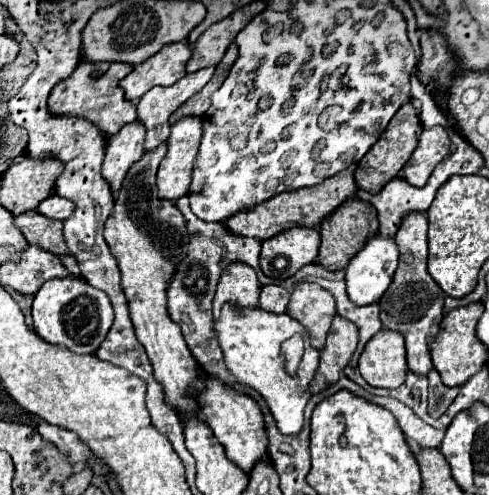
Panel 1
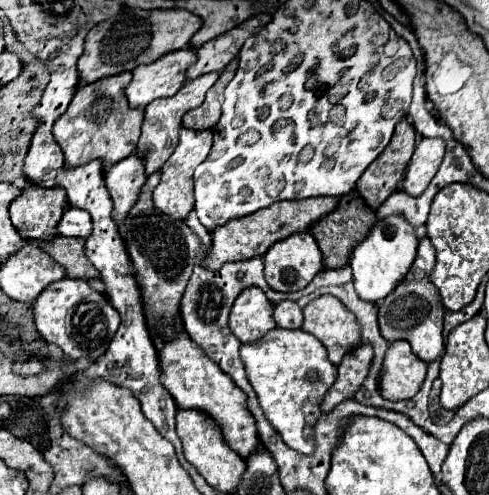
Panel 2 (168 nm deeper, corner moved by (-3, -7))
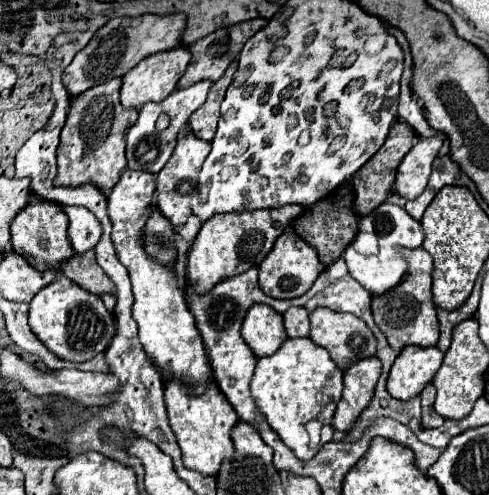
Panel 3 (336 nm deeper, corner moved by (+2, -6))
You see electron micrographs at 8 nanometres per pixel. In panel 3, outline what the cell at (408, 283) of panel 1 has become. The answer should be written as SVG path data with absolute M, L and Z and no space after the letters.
M418 247L412 251L410 267L402 283L372 299L374 321L380 327L380 331L386 335L394 351L402 351L408 345L428 347L438 343L438 319L436 319L436 307L432 303L432 293L430 293L430 285L432 285L430 273L432 273L432 257L422 247Z

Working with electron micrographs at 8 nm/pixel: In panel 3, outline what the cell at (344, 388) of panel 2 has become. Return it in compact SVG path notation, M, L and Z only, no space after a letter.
M376 357L354 363L348 371L344 371L344 395L332 419L332 427L336 431L348 433L352 429L360 413L368 407L380 373L382 373L382 363Z

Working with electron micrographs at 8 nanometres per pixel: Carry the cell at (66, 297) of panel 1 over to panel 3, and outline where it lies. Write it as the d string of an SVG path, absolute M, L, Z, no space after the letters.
M56 275L56 279L46 285L32 301L30 301L30 329L32 333L60 359L66 361L88 361L98 353L106 351L114 333L116 321L114 315L108 313L102 299L88 291L82 291L74 281L66 275Z

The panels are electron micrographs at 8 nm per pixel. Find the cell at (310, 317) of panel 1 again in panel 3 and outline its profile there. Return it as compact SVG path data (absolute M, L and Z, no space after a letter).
M316 309L310 313L310 323L312 323L312 331L310 331L310 339L324 347L330 357L334 359L334 363L346 371L348 367L352 367L356 361L360 359L368 359L368 357L374 357L376 355L376 337L374 333L368 329L368 325L356 317L356 315L350 315L350 313L334 313L334 311L328 311L328 309Z

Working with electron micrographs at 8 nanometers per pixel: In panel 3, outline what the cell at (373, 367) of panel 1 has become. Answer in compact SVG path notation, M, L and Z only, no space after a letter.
M410 345L400 351L388 375L388 393L400 401L408 401L422 393L442 365L444 353L438 347Z

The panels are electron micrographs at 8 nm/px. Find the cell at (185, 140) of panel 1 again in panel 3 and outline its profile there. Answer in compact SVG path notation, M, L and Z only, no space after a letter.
M184 127L184 131L180 131L178 135L178 145L170 157L170 161L164 165L164 169L158 173L158 187L156 187L156 205L160 209L160 213L170 219L172 225L184 225L186 219L192 215L190 209L190 199L192 195L196 195L196 187L198 187L198 173L200 167L204 163L204 159L210 153L210 143L198 139L190 127Z

